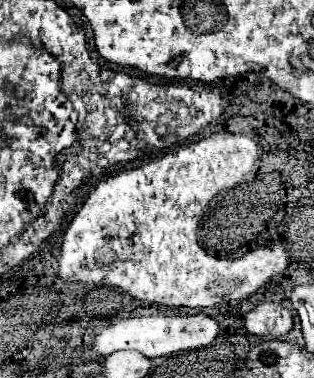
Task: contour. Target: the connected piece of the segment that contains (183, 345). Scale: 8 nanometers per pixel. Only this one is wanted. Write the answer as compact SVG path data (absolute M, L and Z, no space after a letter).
M206 314L194 316L148 316L148 318L130 318L108 326L92 338L90 348L96 356L108 356L118 350L136 350L146 358L168 356L180 350L194 350L198 346L210 344L218 334L218 322Z

